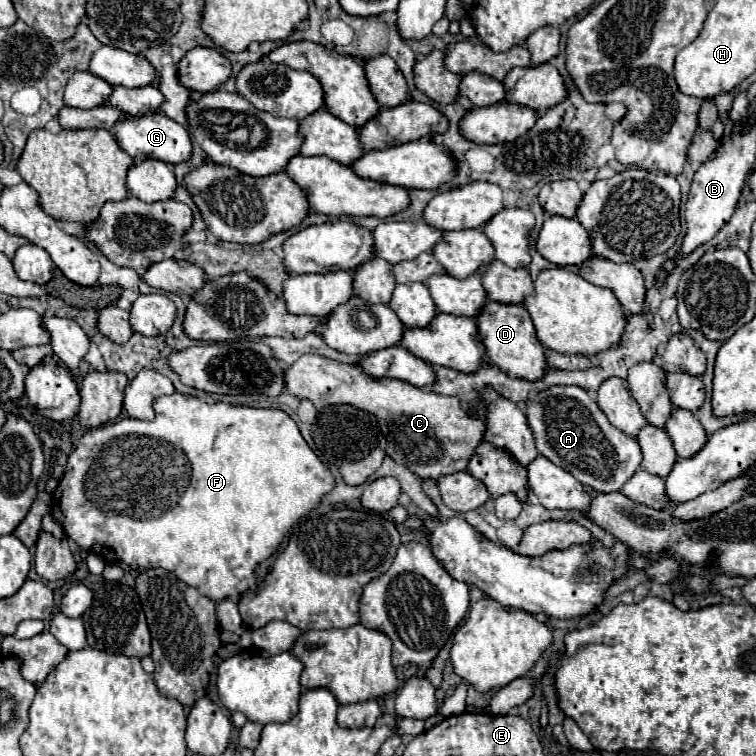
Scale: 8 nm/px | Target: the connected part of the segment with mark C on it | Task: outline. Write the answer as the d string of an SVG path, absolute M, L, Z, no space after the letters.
M303 355L285 373L287 391L311 401L317 409L325 405L353 405L377 417L377 425L387 439L387 455L405 465L421 479L439 479L443 475L467 471L477 445L485 437L485 421L465 411L457 397L437 395L413 387L399 379L371 377L359 365L345 365L321 355Z

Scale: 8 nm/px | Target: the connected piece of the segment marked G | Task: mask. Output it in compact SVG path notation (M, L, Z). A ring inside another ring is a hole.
M163 113L149 115L149 117L123 117L115 123L115 137L123 151L127 151L135 163L141 163L145 159L159 159L169 165L179 165L183 161L191 159L191 137L187 129L173 119L165 117Z

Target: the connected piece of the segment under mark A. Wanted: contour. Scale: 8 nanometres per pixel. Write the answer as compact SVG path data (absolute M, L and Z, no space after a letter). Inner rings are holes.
M549 387L527 401L527 413L539 453L599 493L621 491L641 467L643 453L639 443L613 427L599 405L581 387Z

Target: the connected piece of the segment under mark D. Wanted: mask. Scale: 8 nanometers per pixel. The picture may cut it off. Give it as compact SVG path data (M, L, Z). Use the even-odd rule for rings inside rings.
M489 301L485 305L485 311L477 317L479 335L487 347L487 357L509 377L525 379L525 381L541 381L547 373L547 357L545 349L537 339L533 321L529 311L523 305L501 305Z

